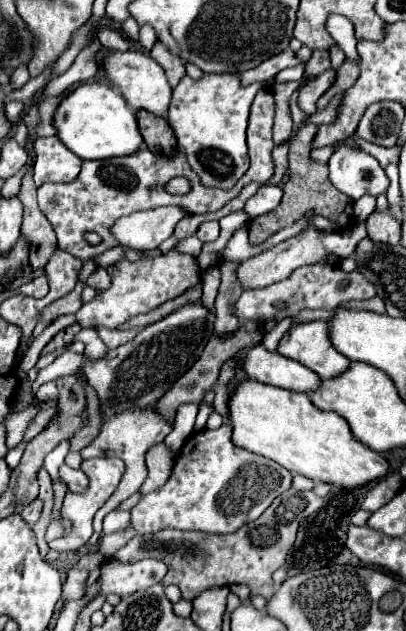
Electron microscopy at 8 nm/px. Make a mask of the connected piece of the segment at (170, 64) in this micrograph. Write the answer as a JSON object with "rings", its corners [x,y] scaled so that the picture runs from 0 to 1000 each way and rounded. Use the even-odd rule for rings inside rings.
{"rings":[[[384,67],[379,76],[374,76],[374,82],[369,82],[369,89],[404,108],[404,114],[409,114],[414,130],[419,130],[424,139],[429,139],[429,136],[448,127],[448,120],[458,117],[453,98],[448,98],[448,95],[433,95],[433,89],[424,89],[424,86],[414,82],[414,76],[404,76],[404,70]]]}

